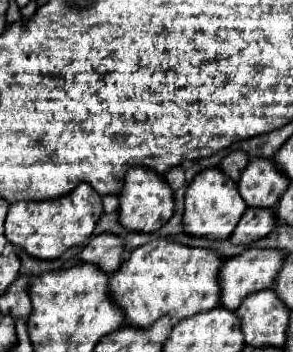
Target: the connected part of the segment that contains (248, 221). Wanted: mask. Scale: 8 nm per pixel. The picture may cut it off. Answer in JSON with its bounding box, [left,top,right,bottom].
[230,209,276,245]

